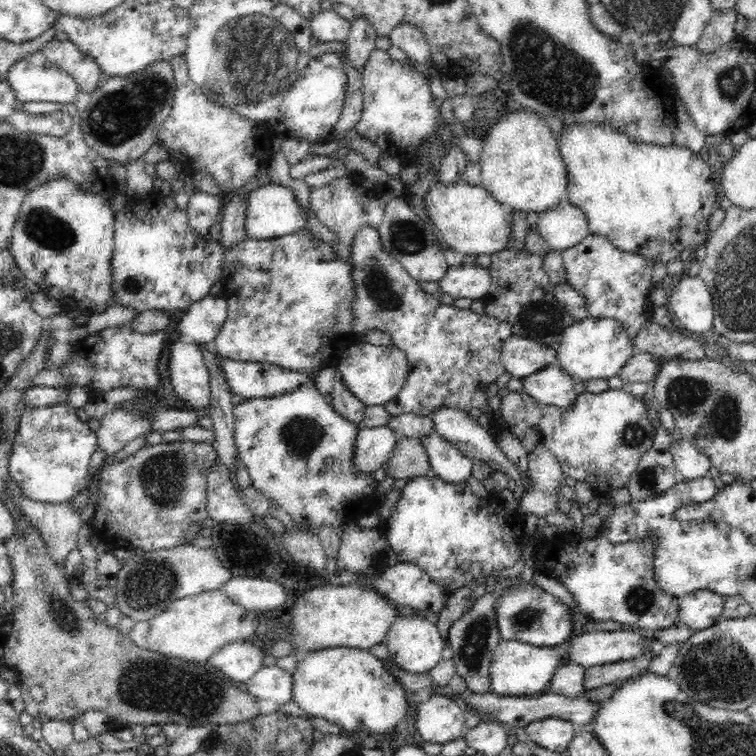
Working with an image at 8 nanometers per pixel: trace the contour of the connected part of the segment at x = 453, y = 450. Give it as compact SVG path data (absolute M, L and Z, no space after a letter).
M433 432L420 437L430 463L430 474L446 482L462 484L471 475L473 458L466 456L454 443Z

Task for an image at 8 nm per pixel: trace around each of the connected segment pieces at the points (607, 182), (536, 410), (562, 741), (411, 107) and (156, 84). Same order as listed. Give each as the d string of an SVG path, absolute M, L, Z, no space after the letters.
M584 123L584 124L564 124L563 130L560 134L556 134L558 141L558 148L561 152L563 161L565 162L566 169L568 169L568 191L567 198L569 201L577 206L580 210L586 213L586 218L589 222L589 229L592 234L605 236L608 241L612 243L617 249L634 252L640 254L654 262L667 264L672 258L680 256L685 248L696 250L708 238L708 219L714 208L717 207L714 202L716 198L716 190L714 188L714 177L712 176L710 163L707 153L695 154L688 147L680 147L674 144L670 146L658 146L652 144L644 144L636 142L628 135L622 134L612 127L600 123Z
M608 389L600 394L585 390L578 393L573 405L568 409L542 404L523 390L510 391L501 398L499 406L499 412L493 416L488 426L494 437L509 430L518 440L522 440L526 432L536 428L541 434L541 442L560 461L567 480L571 483L578 480L587 482L593 495L608 495L613 490L626 487L630 474L637 469L642 455L653 445L655 437L655 426L648 419L642 398L630 395L622 389Z
M556 717L530 722L524 730L528 734L528 740L550 752L561 753L566 753L568 744L576 734L573 722Z
M378 48L370 52L370 55L368 56L368 62L366 66L364 66L364 74L361 74L361 80L363 83L363 112L361 114L360 120L358 120L358 123L355 124L354 134L360 134L360 136L367 138L368 140L370 140L370 142L375 142L381 148L381 152L383 154L382 156L391 155L394 158L398 158L398 160L400 160L402 164L419 162L419 160L424 158L424 156L421 156L421 154L419 154L417 146L421 142L424 142L426 139L428 139L428 141L433 141L438 133L440 133L440 131L441 133L445 133L446 131L446 128L444 126L444 118L442 118L441 116L440 108L434 106L432 92L430 91L430 80L428 80L428 78L426 78L421 70L415 65L400 64L400 62L392 60L387 51L378 50Z
M154 62L143 70L128 74L128 76L104 77L102 84L91 92L92 99L86 110L81 113L84 141L104 160L109 159L126 166L128 161L140 159L142 154L156 144L157 132L171 114L176 88L176 80L170 62Z

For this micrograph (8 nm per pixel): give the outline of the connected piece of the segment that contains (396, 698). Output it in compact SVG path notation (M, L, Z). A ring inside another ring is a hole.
M334 647L300 656L293 674L292 699L304 712L316 718L324 718L330 724L337 724L343 733L354 735L358 730L380 735L390 733L400 726L409 707L408 694L404 687L384 667L384 662L365 650L357 648Z

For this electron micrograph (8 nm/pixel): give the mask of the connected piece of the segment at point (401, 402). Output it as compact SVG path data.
M372 226L360 228L349 247L349 261L352 265L352 279L356 285L352 312L355 320L352 331L363 336L368 330L382 330L390 333L392 344L404 351L407 358L407 377L400 392L384 408L396 416L414 413L428 416L440 407L458 409L468 413L472 408L470 400L476 390L486 390L492 382L498 382L506 372L502 364L501 348L509 336L513 335L510 323L486 314L476 314L470 308L461 309L443 304L434 294L426 293L418 281L387 250L384 250L378 229Z

